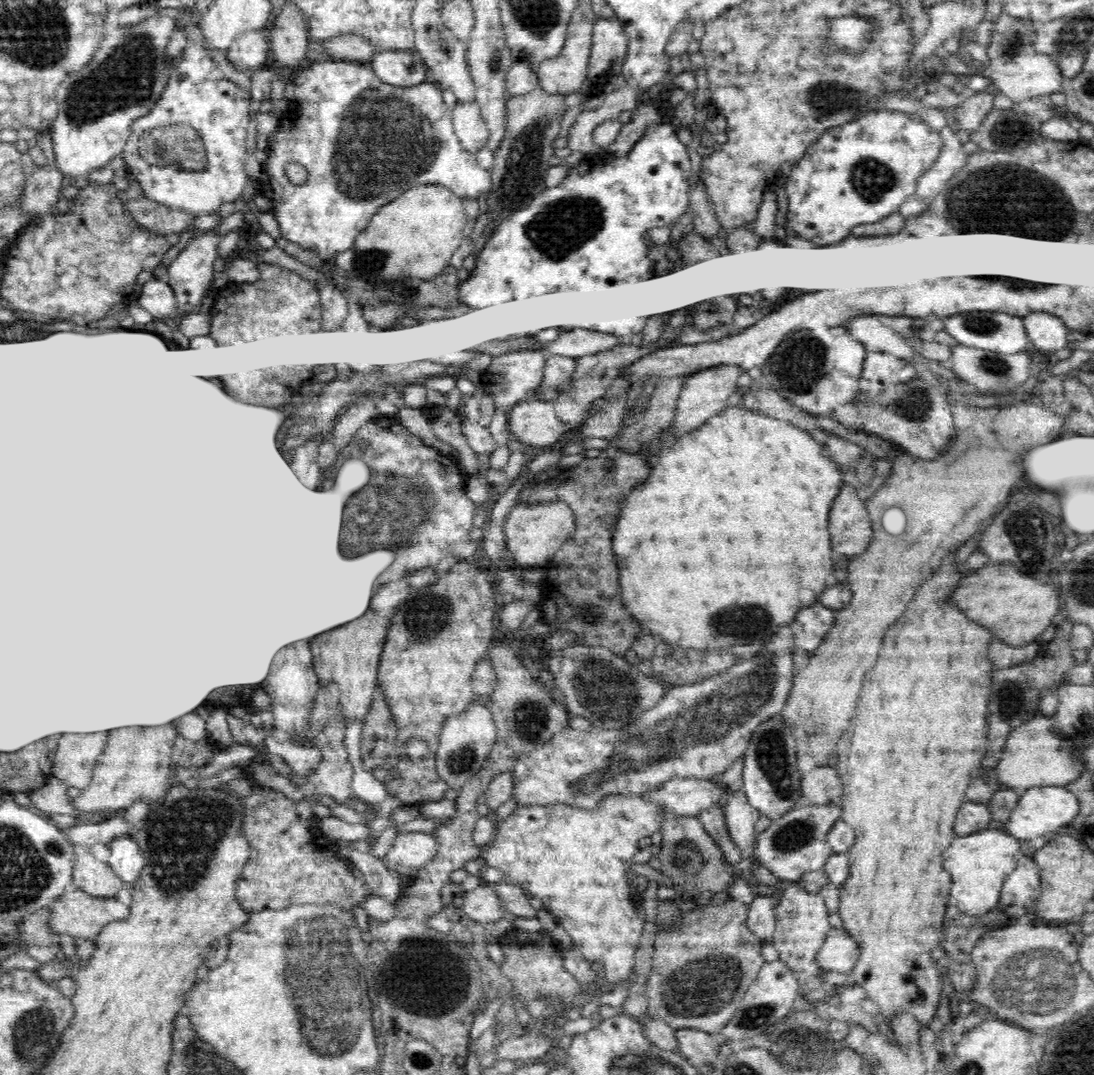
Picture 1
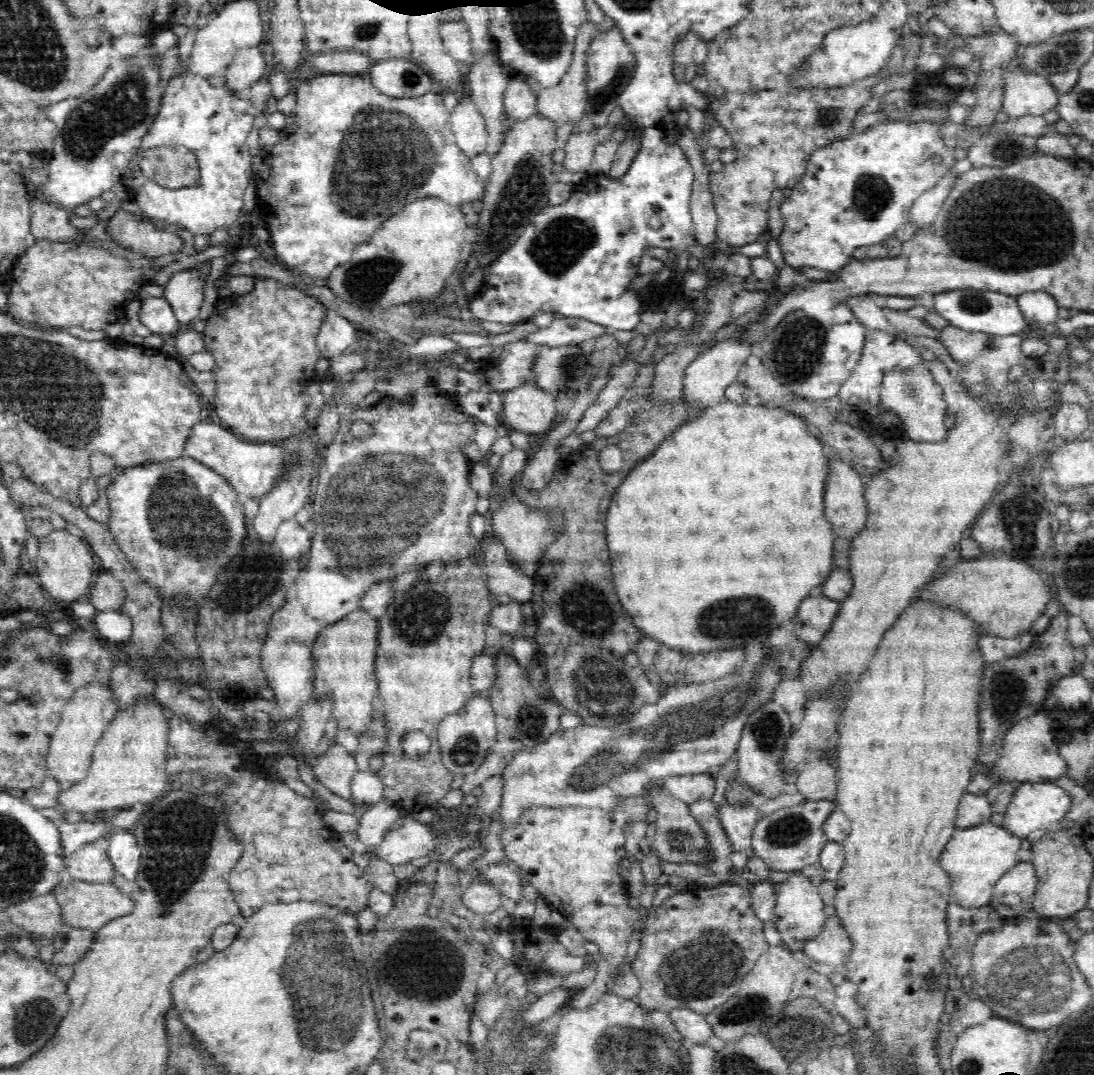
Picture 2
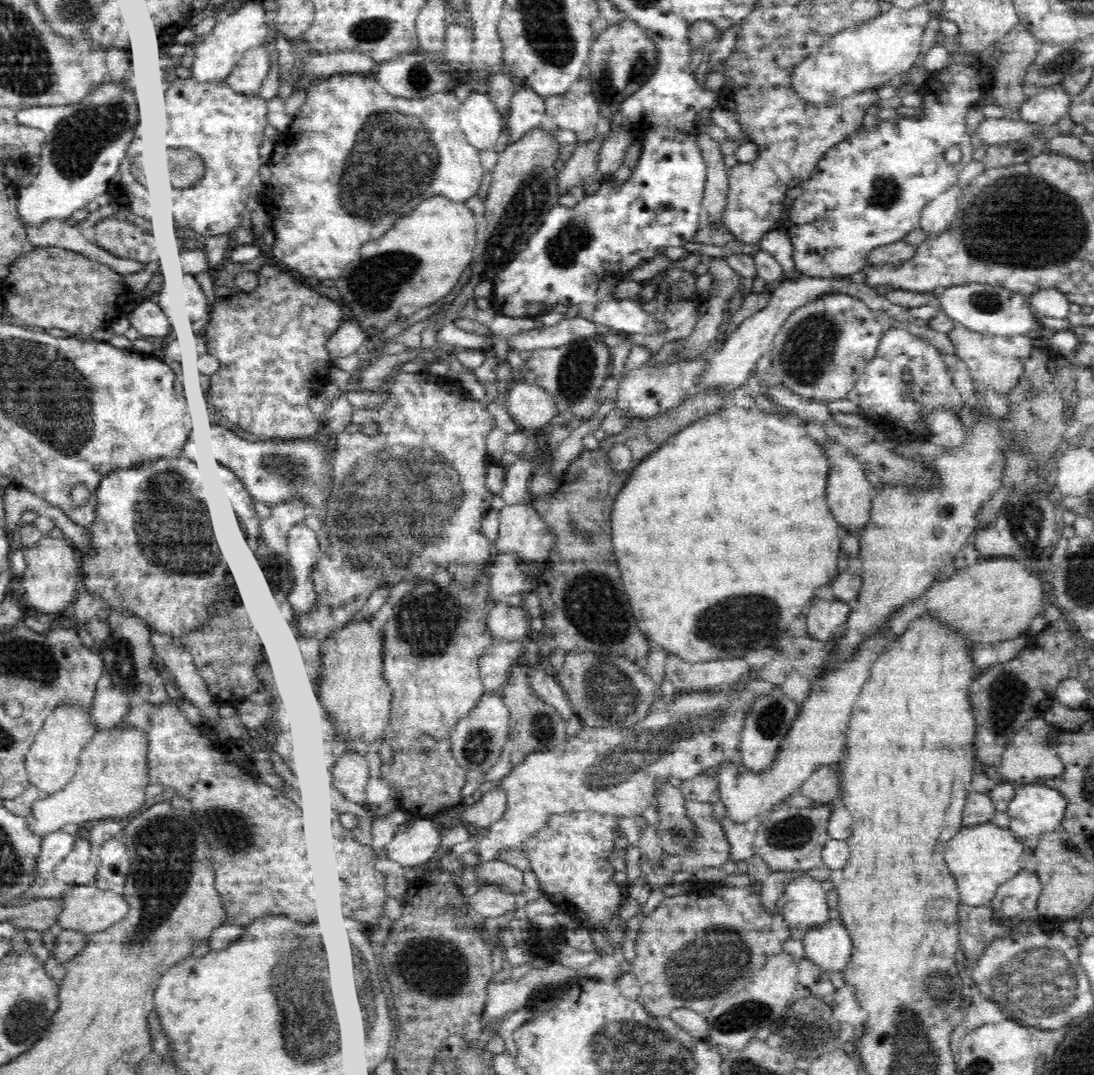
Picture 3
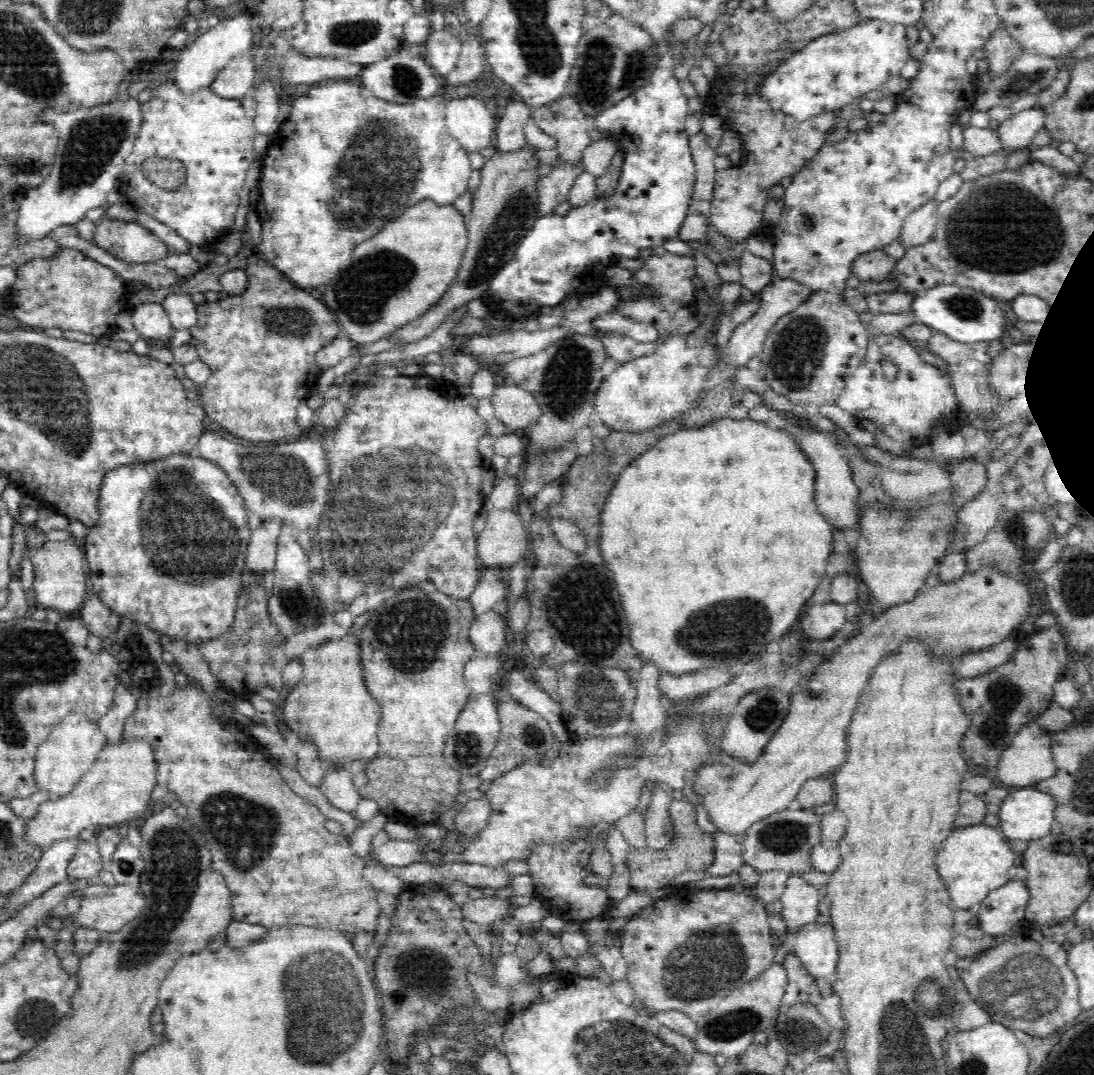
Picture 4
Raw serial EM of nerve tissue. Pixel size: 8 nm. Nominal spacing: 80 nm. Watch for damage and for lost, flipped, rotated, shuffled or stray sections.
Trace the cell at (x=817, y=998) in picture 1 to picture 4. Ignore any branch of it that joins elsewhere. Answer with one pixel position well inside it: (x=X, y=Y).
(x=801, y=901)

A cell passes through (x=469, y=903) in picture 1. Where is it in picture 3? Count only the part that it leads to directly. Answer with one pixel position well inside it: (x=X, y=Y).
(x=490, y=902)

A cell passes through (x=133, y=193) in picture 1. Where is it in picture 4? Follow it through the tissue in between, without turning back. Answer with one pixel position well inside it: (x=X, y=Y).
(x=127, y=239)

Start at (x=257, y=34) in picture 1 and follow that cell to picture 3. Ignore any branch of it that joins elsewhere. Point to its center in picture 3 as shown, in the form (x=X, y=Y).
(x=249, y=76)

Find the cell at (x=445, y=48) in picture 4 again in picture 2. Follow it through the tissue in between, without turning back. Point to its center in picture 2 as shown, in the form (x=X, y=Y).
(x=455, y=36)

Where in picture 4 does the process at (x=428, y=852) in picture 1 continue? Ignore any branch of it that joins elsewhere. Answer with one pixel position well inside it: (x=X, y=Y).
(x=395, y=853)

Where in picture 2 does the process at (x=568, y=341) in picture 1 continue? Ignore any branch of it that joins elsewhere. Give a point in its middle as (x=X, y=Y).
(x=565, y=331)

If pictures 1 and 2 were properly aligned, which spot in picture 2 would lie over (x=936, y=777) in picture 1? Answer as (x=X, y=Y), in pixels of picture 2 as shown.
(x=935, y=769)

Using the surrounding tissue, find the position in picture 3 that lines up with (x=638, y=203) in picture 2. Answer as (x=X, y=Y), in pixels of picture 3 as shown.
(x=649, y=200)

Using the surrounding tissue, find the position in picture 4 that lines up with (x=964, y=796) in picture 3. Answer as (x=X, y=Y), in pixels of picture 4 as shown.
(x=960, y=797)

